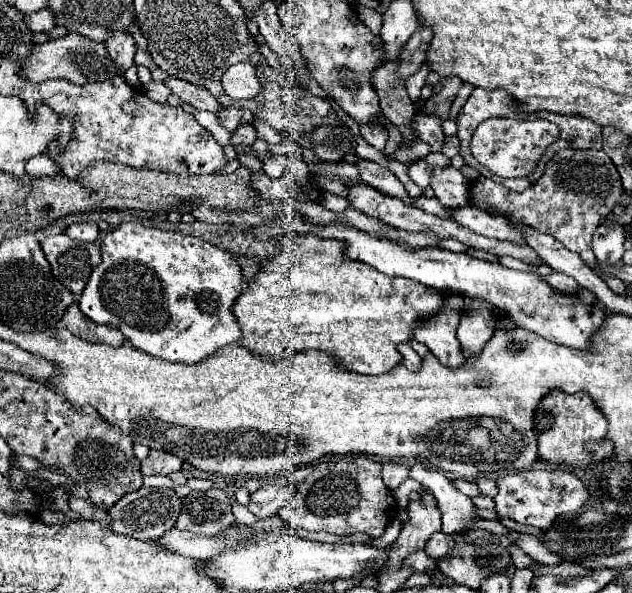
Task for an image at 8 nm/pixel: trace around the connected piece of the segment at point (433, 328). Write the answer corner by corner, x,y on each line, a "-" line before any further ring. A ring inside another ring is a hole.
448,293
448,295
450,299
446,301
444,309
440,309
442,313
430,317
424,323
424,327
418,327
414,331
414,339
424,343
442,365
458,369
464,365
464,359
460,355
460,345
456,339
460,313
464,309
464,297
458,293

